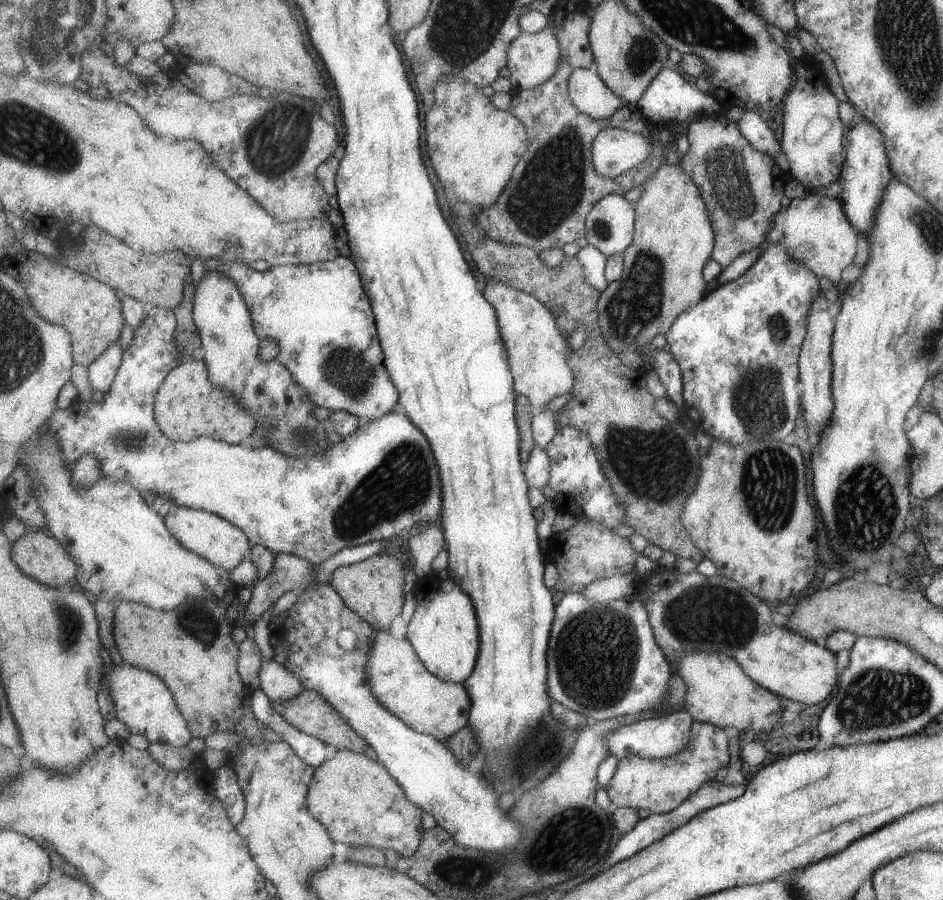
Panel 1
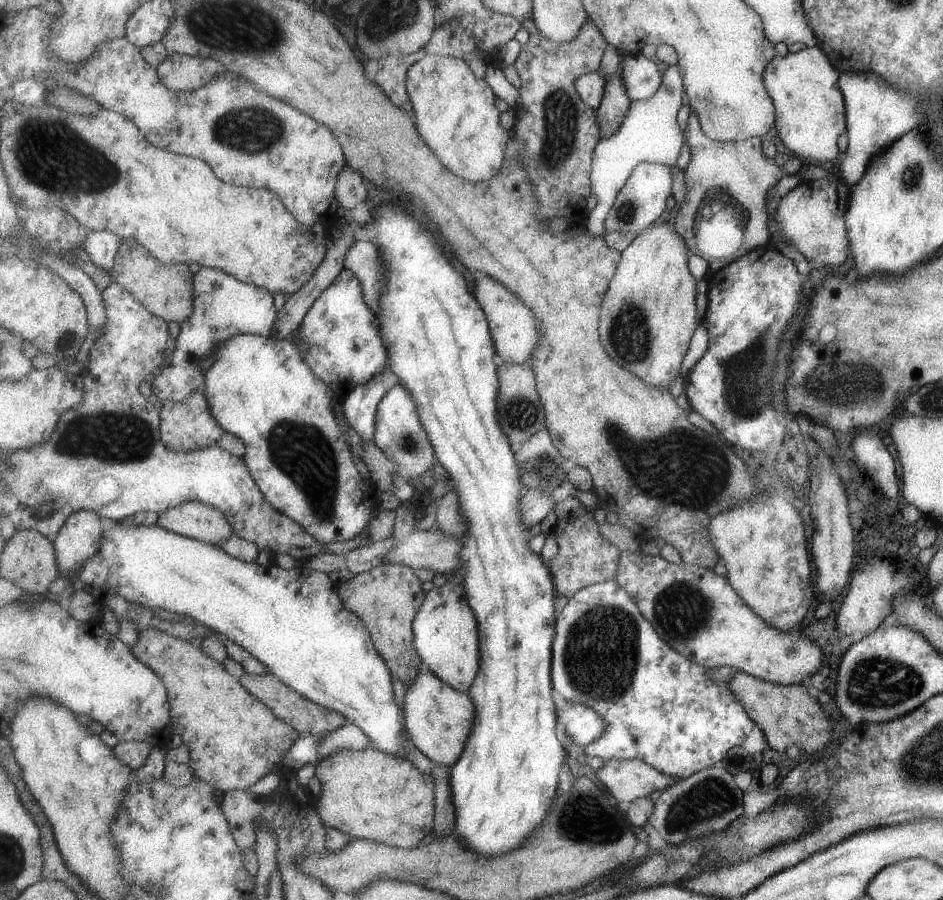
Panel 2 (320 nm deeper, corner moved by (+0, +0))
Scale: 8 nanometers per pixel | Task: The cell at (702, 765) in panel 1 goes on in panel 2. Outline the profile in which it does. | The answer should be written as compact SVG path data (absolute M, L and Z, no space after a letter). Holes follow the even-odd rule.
M611 759L595 773L617 801L623 800L623 802L630 803L638 798L649 796L655 790L663 792L667 787L672 787L675 783L678 783L679 780L641 759Z

